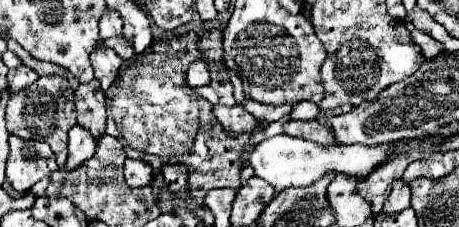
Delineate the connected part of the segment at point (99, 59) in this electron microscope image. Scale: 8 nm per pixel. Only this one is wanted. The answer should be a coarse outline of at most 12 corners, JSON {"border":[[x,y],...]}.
{"border":[[96,45],[90,53],[96,79],[104,91],[122,65],[114,49]]}

